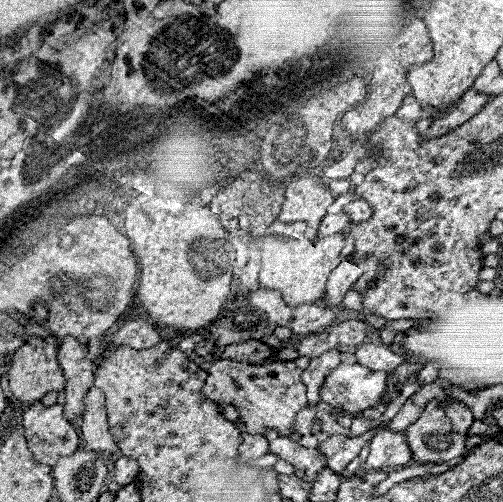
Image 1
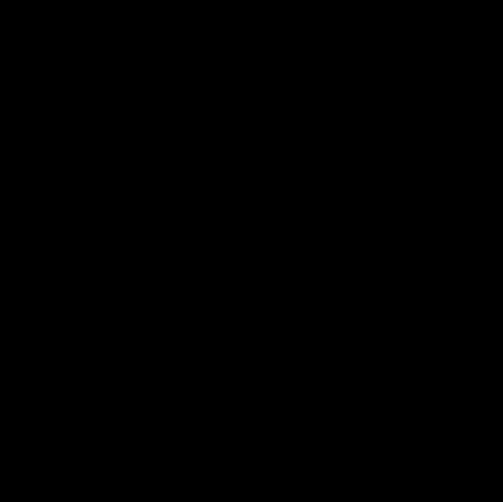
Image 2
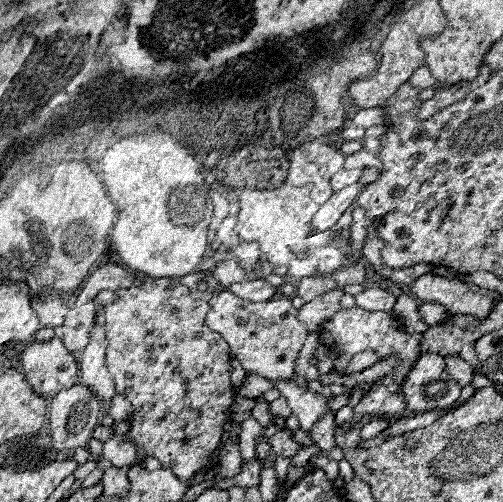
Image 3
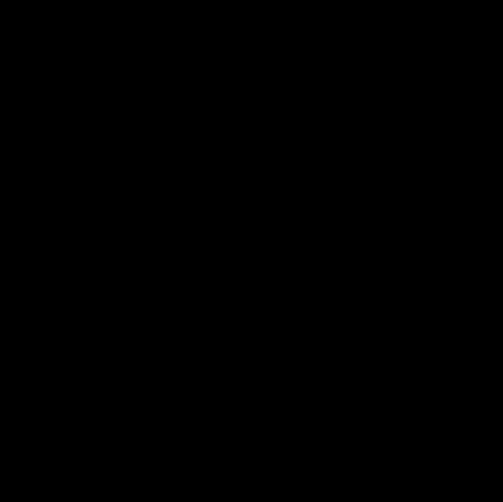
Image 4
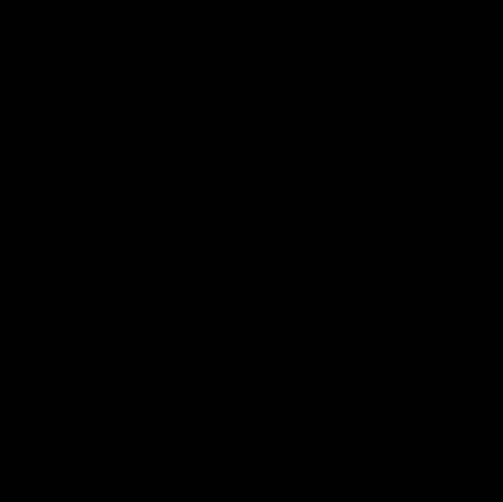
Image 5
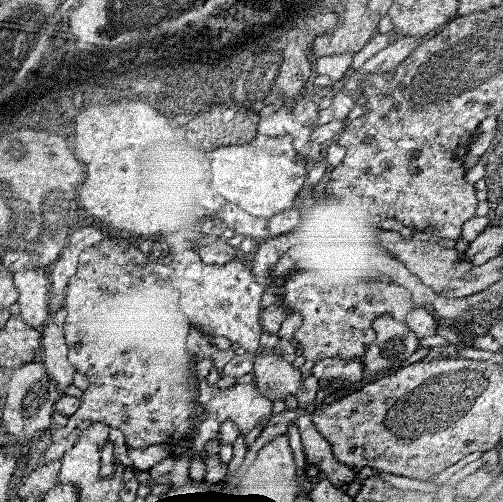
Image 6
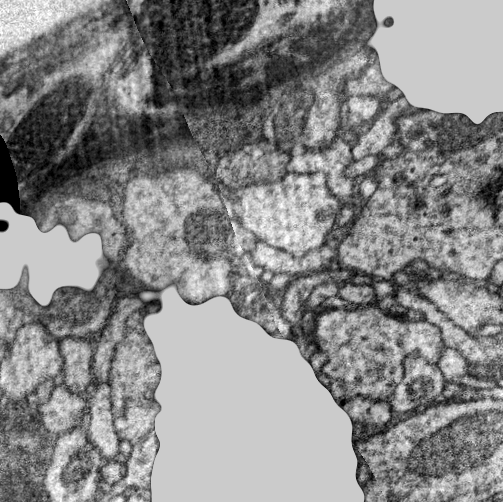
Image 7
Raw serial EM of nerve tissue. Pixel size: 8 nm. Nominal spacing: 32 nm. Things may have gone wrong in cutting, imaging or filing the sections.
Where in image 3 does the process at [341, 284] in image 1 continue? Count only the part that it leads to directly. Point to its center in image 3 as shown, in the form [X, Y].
[328, 215]

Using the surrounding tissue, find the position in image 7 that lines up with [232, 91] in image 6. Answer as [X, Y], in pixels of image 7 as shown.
[263, 127]

